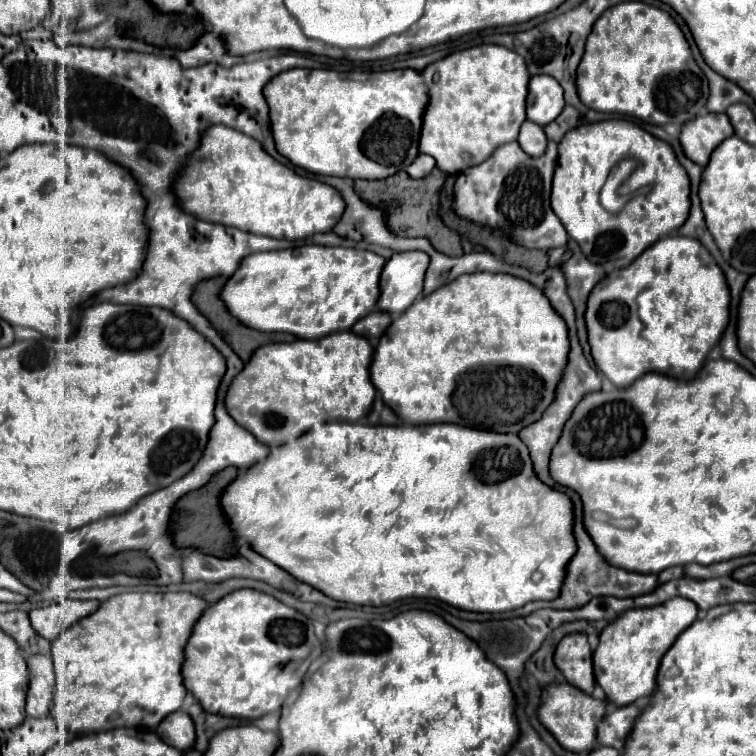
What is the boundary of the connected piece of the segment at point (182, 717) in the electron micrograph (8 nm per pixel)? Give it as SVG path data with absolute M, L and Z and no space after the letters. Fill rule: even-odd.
M180 710L168 714L156 728L156 734L160 736L160 740L164 740L166 744L172 744L182 752L190 750L196 742L194 722L186 712L180 712Z

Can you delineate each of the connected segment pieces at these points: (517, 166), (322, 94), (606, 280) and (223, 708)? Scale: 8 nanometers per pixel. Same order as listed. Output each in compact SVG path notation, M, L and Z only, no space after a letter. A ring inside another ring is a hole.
M508 142L496 148L492 156L458 174L454 184L454 212L470 222L490 228L510 228L510 236L524 248L550 250L562 248L568 234L550 208L550 188L556 164L556 142L548 142L542 156L532 158L522 152L518 142Z
M294 68L274 76L264 86L264 98L270 108L270 126L276 150L294 166L314 174L340 178L380 180L404 170L418 156L418 138L422 114L428 102L426 84L418 70L390 72L336 72Z
M664 236L652 248L646 248L630 266L612 270L592 288L584 320L594 364L618 388L630 386L636 378L652 370L690 380L702 368L712 346L718 344L728 324L728 304L730 292L724 274L708 250L688 236Z
M244 588L226 594L216 604L210 604L196 620L194 630L186 642L180 674L184 688L206 712L256 720L268 712L282 708L288 692L302 684L302 678L306 676L312 660L320 654L320 640L312 632L312 624L306 616L268 594Z

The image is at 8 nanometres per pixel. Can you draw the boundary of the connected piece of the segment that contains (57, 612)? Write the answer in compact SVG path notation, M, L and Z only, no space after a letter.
M62 600L54 602L46 608L36 608L30 612L32 628L44 636L46 640L54 640L68 626L78 622L80 618L92 614L100 602L96 600Z

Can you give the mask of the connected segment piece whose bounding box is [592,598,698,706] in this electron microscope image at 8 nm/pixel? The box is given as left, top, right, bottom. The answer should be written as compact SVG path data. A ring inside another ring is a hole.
M676 598L676 600L668 600L664 604L650 606L650 608L630 608L618 620L608 624L600 634L600 644L592 656L594 678L606 692L606 700L616 706L626 706L626 704L632 704L634 700L638 700L640 696L648 696L656 688L656 672L660 668L662 656L674 644L674 640L680 636L680 632L684 632L696 620L696 614L698 614L698 608L692 600Z

